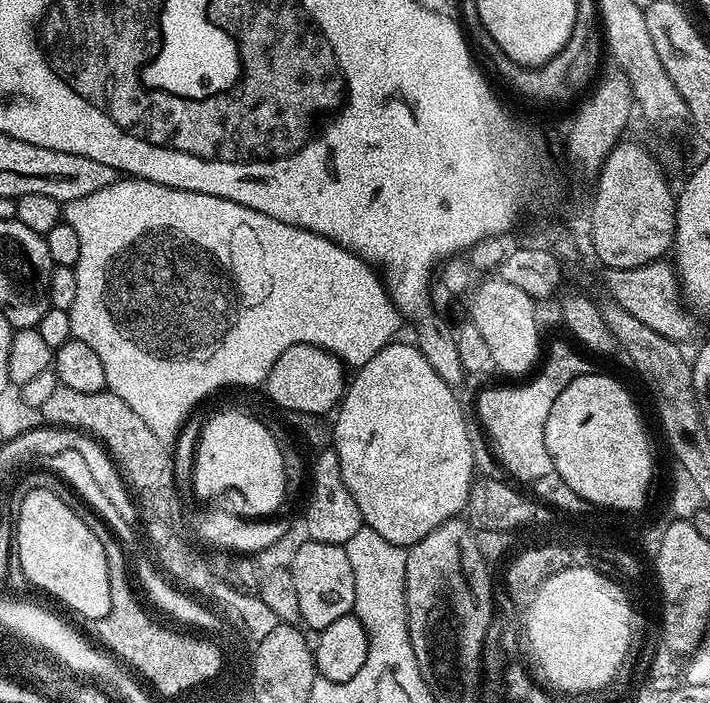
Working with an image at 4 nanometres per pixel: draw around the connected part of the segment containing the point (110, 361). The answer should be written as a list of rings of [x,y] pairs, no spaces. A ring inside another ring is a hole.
[[[118,178],[110,186],[102,190],[94,190],[77,200],[67,201],[62,208],[63,223],[74,226],[78,233],[78,246],[82,254],[78,254],[75,269],[78,274],[78,295],[74,298],[74,306],[69,310],[70,330],[75,339],[86,342],[86,346],[94,349],[102,362],[102,370],[106,370],[107,391],[118,394],[151,432],[157,436],[158,442],[175,445],[185,420],[193,415],[199,400],[207,398],[211,392],[233,389],[237,386],[260,386],[270,374],[274,362],[290,346],[309,344],[325,348],[333,352],[339,360],[343,360],[349,369],[361,368],[378,350],[393,343],[397,339],[396,331],[402,325],[400,312],[394,306],[388,289],[377,269],[351,252],[349,248],[334,243],[330,238],[320,236],[298,226],[290,226],[280,222],[278,218],[270,218],[258,210],[250,210],[238,202],[230,202],[226,198],[218,198],[214,194],[198,194],[190,190],[178,190],[170,186],[162,186],[158,182],[139,178]]]

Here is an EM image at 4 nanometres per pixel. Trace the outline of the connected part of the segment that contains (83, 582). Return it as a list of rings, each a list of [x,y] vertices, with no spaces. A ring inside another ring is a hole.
[[[36,489],[22,502],[16,518],[14,556],[17,561],[20,559],[24,576],[34,587],[49,592],[89,622],[100,620],[110,610],[109,553],[89,527],[54,493]]]

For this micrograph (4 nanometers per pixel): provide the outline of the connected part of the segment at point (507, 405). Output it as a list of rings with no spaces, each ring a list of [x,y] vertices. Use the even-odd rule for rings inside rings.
[[[556,344],[549,352],[547,349],[544,369],[542,364],[529,384],[516,382],[513,388],[488,388],[476,400],[476,416],[488,435],[488,444],[497,462],[513,476],[513,481],[521,480],[524,486],[554,471],[550,450],[546,450],[546,418],[550,418],[550,409],[554,407],[558,394],[562,394],[574,378],[589,375],[588,356],[577,351],[568,344]]]

